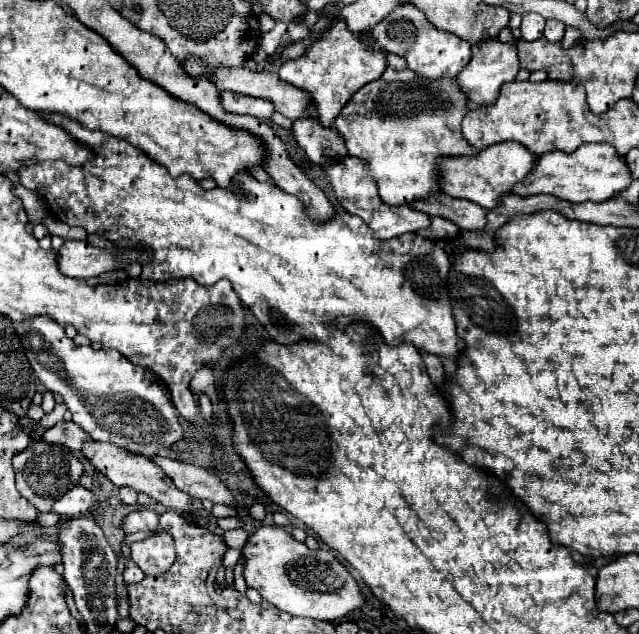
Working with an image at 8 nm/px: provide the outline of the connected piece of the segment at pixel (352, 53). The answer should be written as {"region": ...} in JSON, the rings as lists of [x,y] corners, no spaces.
{"region":[[[339,20],[331,28],[327,28],[317,42],[307,46],[307,50],[299,58],[287,60],[279,68],[279,78],[301,90],[307,90],[313,96],[319,120],[327,128],[333,124],[335,116],[341,112],[345,102],[349,102],[349,98],[367,82],[381,78],[385,68],[387,68],[387,50],[383,50],[381,46],[371,48],[359,38],[357,32],[351,32],[347,24]]]}

